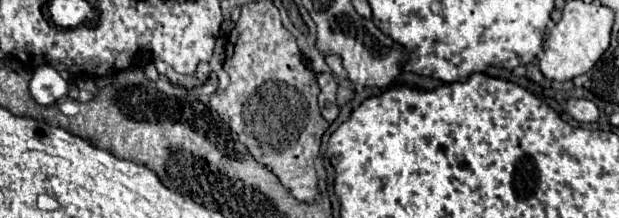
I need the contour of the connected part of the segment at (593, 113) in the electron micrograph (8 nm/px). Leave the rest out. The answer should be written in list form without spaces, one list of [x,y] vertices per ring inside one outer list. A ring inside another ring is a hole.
[[[568,99],[564,109],[578,123],[592,123],[598,119],[598,107],[586,99]]]

